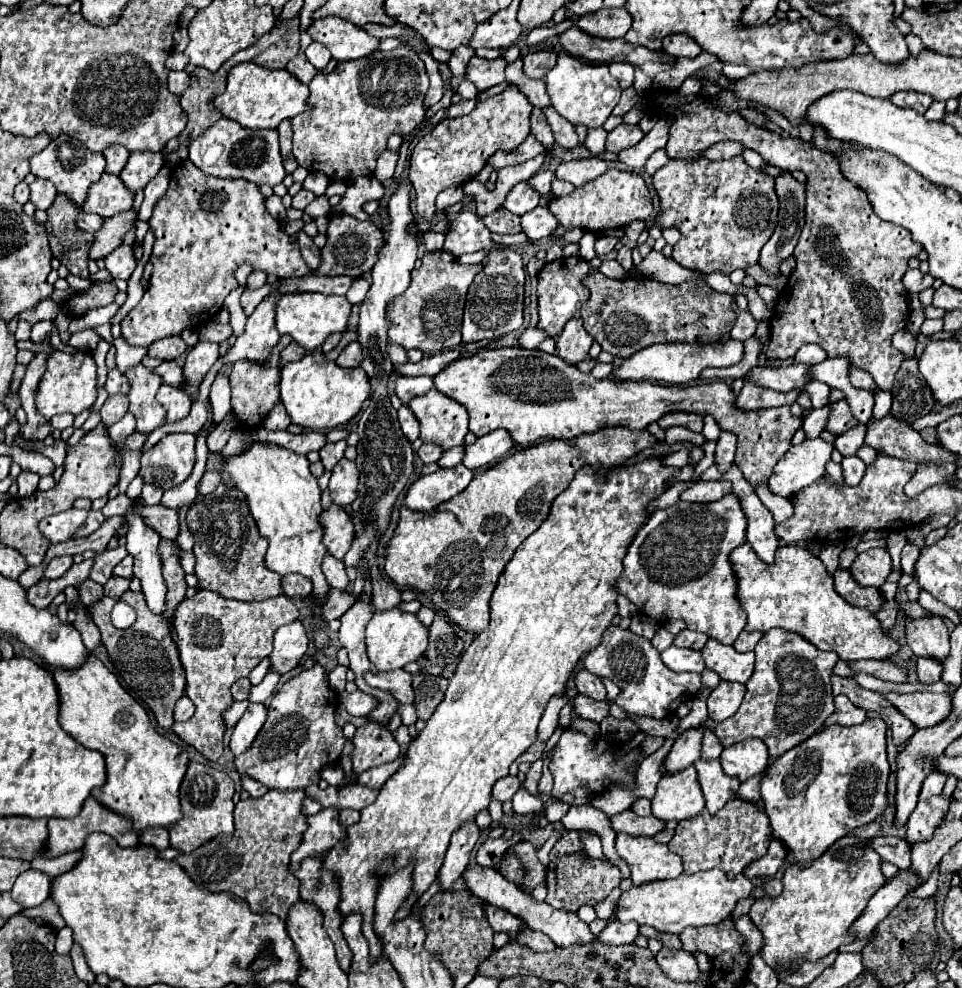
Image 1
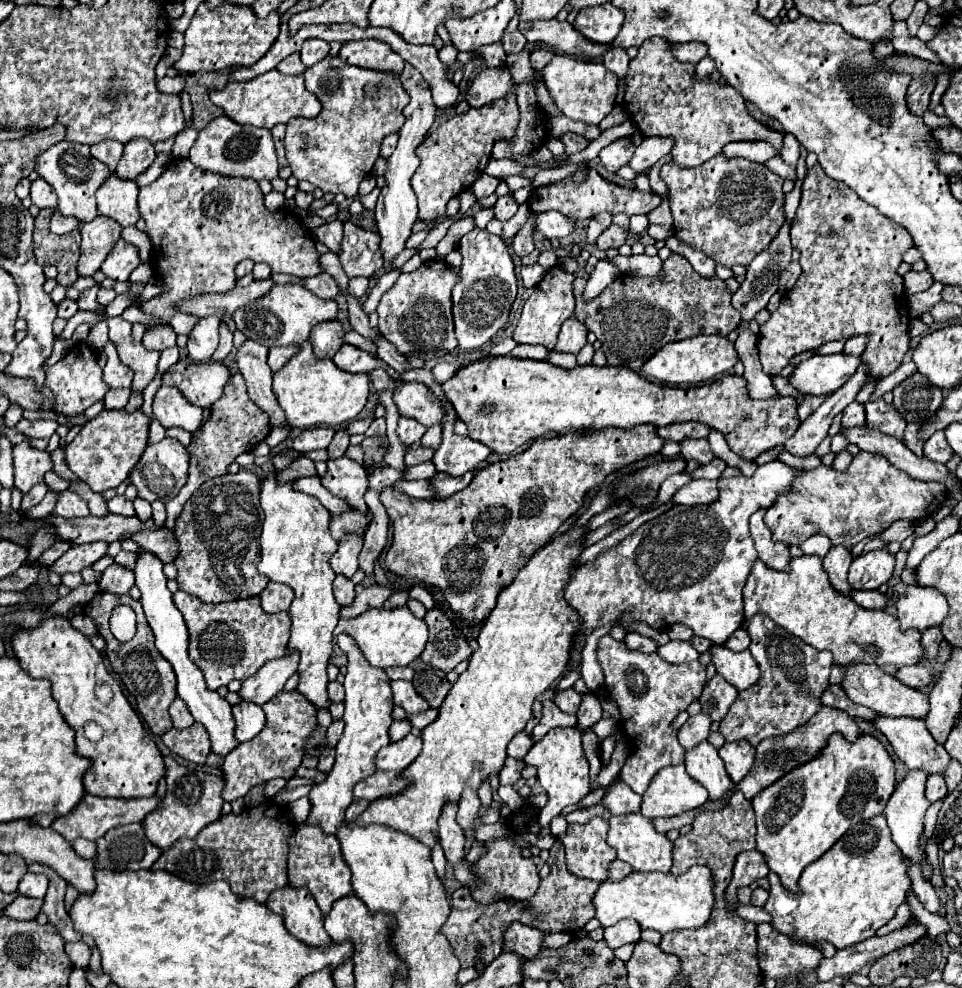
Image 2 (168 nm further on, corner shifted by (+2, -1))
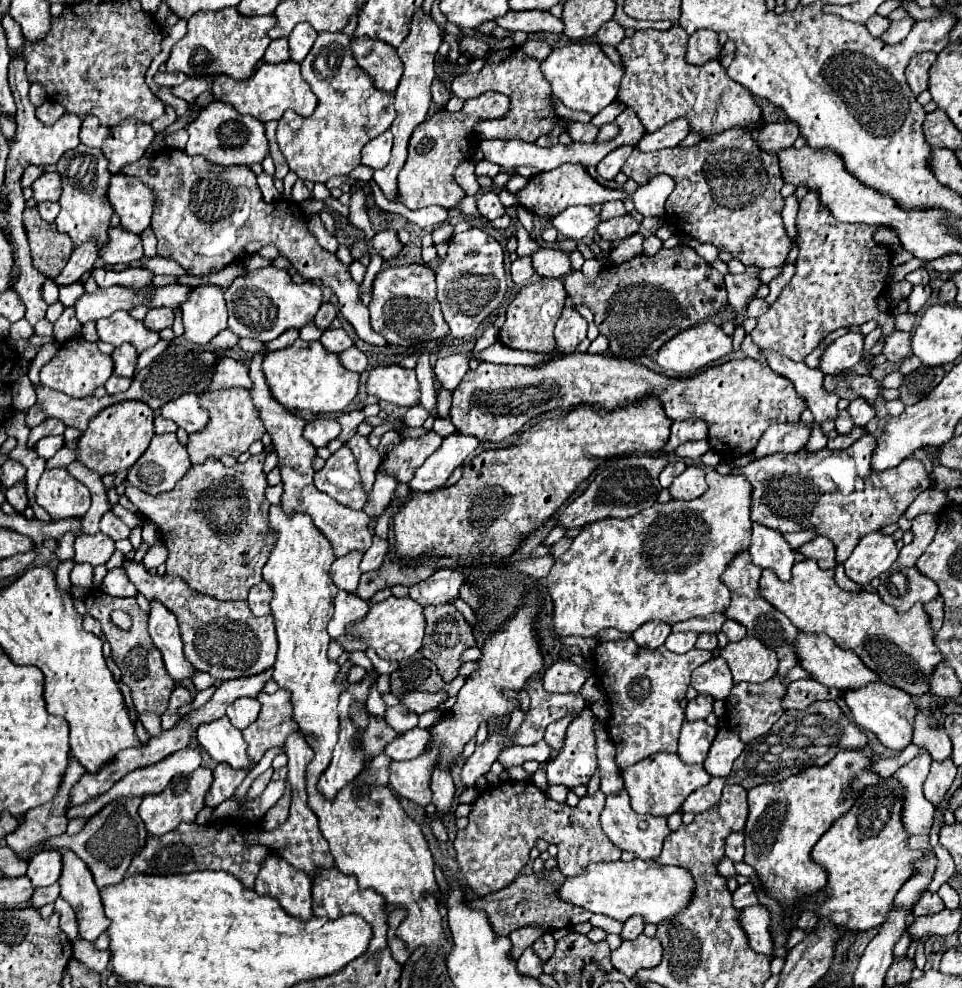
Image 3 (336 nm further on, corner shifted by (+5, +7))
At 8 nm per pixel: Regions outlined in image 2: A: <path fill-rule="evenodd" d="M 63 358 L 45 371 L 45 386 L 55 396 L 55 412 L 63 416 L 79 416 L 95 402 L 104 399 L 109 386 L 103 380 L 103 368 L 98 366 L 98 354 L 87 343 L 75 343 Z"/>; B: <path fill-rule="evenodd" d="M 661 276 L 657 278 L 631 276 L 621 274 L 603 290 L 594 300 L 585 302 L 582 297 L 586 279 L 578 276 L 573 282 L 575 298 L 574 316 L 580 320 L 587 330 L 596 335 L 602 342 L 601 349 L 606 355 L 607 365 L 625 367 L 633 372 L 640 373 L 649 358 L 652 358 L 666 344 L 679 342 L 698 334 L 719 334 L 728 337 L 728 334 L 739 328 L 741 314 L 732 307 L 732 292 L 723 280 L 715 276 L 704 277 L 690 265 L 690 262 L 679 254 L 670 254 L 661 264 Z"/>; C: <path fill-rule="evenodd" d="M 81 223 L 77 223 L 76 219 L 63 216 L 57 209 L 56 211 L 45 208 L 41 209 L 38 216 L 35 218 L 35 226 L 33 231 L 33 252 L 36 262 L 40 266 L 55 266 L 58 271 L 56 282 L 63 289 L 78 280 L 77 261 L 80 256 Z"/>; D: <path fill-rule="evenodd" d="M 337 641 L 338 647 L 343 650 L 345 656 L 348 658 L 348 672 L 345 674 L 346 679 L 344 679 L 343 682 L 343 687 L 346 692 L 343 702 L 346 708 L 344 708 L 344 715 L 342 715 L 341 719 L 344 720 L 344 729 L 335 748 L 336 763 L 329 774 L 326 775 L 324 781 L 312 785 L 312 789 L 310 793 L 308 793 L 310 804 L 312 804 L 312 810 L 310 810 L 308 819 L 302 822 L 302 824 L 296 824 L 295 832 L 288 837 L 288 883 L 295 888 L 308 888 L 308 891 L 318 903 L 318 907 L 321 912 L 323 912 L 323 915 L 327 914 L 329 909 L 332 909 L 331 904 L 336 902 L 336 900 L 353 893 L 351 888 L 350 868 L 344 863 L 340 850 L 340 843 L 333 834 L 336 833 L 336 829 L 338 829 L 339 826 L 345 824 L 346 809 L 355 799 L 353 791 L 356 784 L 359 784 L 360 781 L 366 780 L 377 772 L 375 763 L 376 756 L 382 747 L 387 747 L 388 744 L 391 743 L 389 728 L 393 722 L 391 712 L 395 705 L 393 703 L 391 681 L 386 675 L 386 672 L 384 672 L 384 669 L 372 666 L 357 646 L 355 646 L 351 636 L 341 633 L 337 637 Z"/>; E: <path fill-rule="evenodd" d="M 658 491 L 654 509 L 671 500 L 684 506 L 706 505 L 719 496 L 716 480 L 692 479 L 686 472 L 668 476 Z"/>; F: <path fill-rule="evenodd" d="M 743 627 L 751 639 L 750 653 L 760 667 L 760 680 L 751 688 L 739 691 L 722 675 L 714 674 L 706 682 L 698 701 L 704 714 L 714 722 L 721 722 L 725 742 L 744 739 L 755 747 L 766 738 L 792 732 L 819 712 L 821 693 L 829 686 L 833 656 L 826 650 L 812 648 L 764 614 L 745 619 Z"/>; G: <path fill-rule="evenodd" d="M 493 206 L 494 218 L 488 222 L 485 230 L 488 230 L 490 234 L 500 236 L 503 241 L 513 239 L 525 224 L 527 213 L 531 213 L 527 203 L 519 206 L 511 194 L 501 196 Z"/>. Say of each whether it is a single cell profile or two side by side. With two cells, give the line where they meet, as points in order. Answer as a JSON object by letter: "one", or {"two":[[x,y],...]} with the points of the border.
{"A":"one","B":"one","C":{"two":[[54,211],[48,220],[48,229],[50,231],[61,234],[77,230]]},"D":{"two":[[306,822],[314,824],[327,833],[332,834]]},"E":{"two":[[694,479],[684,483],[671,496],[672,499]]},"F":{"two":[[739,691],[736,699],[721,721]]},"G":{"two":[[519,206],[515,214],[506,220],[494,218]]}}

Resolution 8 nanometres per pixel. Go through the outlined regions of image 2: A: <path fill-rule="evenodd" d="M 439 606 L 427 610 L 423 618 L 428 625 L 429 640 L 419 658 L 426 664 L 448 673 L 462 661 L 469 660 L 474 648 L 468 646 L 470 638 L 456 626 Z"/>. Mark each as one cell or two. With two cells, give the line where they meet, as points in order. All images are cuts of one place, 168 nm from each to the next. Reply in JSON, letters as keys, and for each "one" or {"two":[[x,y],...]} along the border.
{"A":"one"}

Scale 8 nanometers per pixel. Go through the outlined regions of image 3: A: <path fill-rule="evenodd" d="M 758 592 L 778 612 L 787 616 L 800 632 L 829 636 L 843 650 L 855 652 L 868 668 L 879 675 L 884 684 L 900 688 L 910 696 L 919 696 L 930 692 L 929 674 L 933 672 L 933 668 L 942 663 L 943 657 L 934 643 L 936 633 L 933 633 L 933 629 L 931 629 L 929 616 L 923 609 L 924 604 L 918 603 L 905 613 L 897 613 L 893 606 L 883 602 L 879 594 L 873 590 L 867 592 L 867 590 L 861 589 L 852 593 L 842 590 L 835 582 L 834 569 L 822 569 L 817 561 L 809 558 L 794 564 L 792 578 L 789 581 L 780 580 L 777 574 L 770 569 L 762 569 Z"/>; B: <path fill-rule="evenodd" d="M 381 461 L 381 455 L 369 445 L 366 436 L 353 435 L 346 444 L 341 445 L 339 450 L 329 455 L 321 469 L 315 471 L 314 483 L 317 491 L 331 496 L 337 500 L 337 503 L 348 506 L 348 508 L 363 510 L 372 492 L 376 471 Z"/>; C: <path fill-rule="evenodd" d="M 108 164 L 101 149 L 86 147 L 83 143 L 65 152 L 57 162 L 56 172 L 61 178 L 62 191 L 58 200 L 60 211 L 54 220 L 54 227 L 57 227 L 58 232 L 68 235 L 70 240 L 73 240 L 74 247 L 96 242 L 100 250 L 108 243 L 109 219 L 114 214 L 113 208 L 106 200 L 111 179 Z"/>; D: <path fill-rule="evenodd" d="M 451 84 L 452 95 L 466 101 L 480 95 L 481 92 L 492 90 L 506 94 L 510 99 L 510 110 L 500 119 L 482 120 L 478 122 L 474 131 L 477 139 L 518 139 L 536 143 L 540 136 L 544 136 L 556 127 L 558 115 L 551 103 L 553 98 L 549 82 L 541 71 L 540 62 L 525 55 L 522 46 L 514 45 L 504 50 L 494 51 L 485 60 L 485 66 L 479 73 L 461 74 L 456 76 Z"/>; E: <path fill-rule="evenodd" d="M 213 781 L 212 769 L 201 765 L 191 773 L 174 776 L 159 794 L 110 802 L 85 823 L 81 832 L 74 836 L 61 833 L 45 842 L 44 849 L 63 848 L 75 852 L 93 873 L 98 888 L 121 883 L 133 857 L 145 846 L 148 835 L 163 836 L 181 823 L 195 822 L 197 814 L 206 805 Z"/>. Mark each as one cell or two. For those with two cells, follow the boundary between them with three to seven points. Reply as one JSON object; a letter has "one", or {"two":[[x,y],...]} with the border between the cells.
{"A":"one","B":{"two":[[346,444],[354,457],[361,486],[367,497]]},"C":"one","D":"one","E":{"two":[[142,798],[137,812],[148,834]]}}

